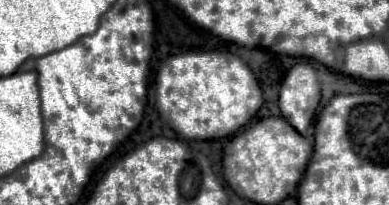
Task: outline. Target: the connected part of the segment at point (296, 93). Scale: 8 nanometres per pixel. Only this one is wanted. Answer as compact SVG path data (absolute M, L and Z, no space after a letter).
M306 62L294 64L280 88L278 106L282 118L288 124L292 124L300 134L304 134L318 110L318 104L320 104L320 84L316 70Z

